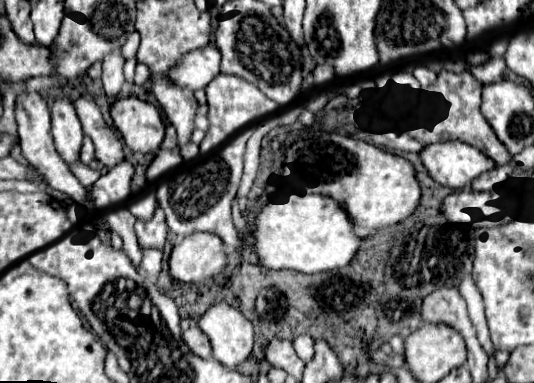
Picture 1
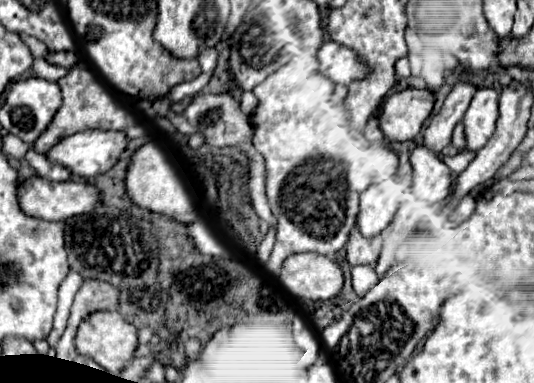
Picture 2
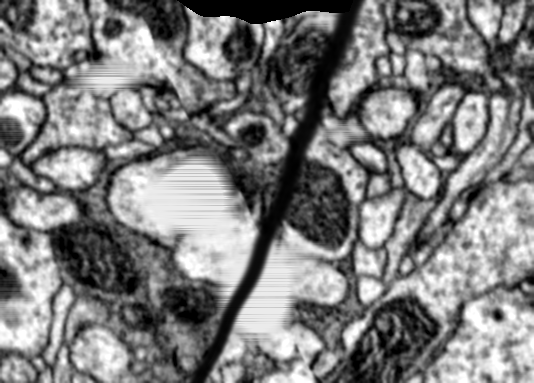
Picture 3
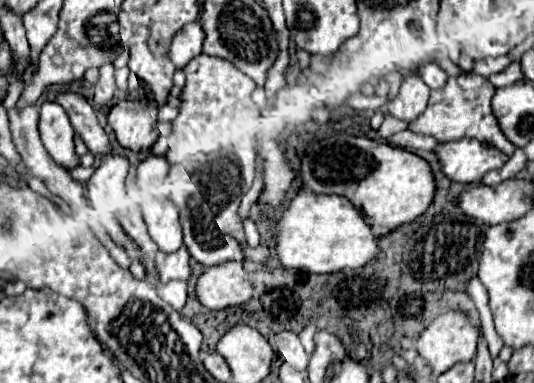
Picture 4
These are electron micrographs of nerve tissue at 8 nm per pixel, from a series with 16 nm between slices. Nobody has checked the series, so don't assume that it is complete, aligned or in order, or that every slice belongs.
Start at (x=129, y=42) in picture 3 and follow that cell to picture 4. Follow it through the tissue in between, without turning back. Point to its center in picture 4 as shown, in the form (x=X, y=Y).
(x=396, y=0)

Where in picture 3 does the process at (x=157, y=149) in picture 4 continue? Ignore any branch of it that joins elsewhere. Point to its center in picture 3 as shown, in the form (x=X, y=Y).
(x=352, y=126)

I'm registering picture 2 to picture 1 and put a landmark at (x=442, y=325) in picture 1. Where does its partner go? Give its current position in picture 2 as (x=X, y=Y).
(x=100, y=314)

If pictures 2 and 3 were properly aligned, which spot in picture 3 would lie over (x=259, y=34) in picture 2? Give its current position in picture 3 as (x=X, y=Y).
(x=296, y=61)

